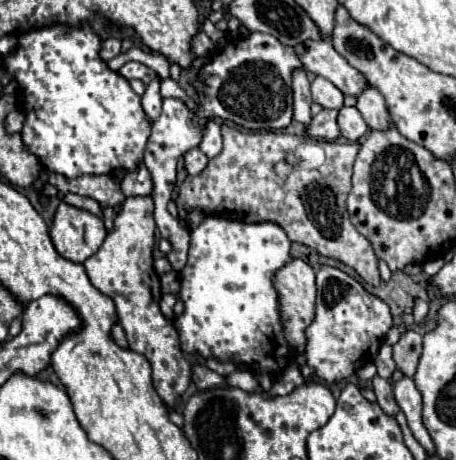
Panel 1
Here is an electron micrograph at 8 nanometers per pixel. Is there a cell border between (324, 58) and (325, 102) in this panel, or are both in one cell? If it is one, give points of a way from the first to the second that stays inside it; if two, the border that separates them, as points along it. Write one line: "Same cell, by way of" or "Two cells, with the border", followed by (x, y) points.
Two cells, with the border (316, 76), (322, 76), (322, 78), (326, 78), (326, 80), (332, 82), (332, 84), (334, 84), (336, 88), (339, 88), (344, 95)

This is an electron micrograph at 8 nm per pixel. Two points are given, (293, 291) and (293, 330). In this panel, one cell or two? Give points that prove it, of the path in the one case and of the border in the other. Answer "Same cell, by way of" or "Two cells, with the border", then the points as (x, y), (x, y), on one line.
Same cell, by way of (292, 309)

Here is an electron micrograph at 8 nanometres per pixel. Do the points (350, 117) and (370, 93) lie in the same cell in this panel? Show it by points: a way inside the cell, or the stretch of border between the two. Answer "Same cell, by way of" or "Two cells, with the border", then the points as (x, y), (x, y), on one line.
Two cells, with the border (356, 107), (360, 111), (360, 114), (364, 117), (366, 124), (369, 126), (369, 129)

